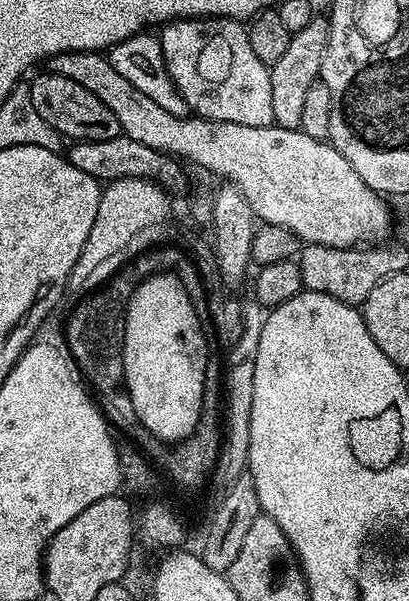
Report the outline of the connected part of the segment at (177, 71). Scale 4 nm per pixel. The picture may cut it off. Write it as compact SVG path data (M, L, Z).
M176 19L161 31L167 73L197 118L253 127L269 127L274 123L270 68L256 57L252 41L248 41L248 30L239 20Z

